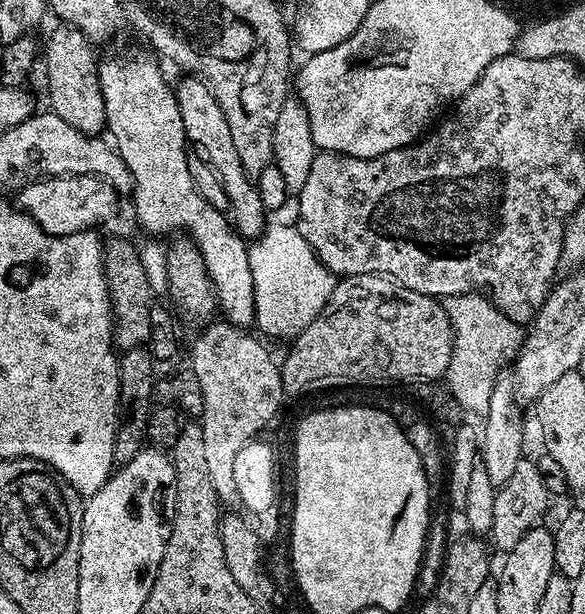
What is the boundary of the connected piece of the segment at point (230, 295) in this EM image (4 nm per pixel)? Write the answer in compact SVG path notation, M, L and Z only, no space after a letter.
M136 52L133 56L116 56L113 60L101 59L98 64L102 98L106 102L106 132L114 141L116 151L120 153L122 162L132 176L132 188L134 193L136 192L136 220L146 231L153 232L156 235L153 237L156 238L164 238L160 236L166 235L167 232L191 238L206 262L208 277L216 288L218 308L222 316L224 312L223 319L237 326L251 325L256 319L256 303L254 278L250 274L248 244L232 227L229 217L221 209L210 206L206 198L198 194L198 186L194 186L194 178L190 178L190 152L186 147L182 114L174 95L173 85L164 81L164 76L156 65L157 57L145 52Z

